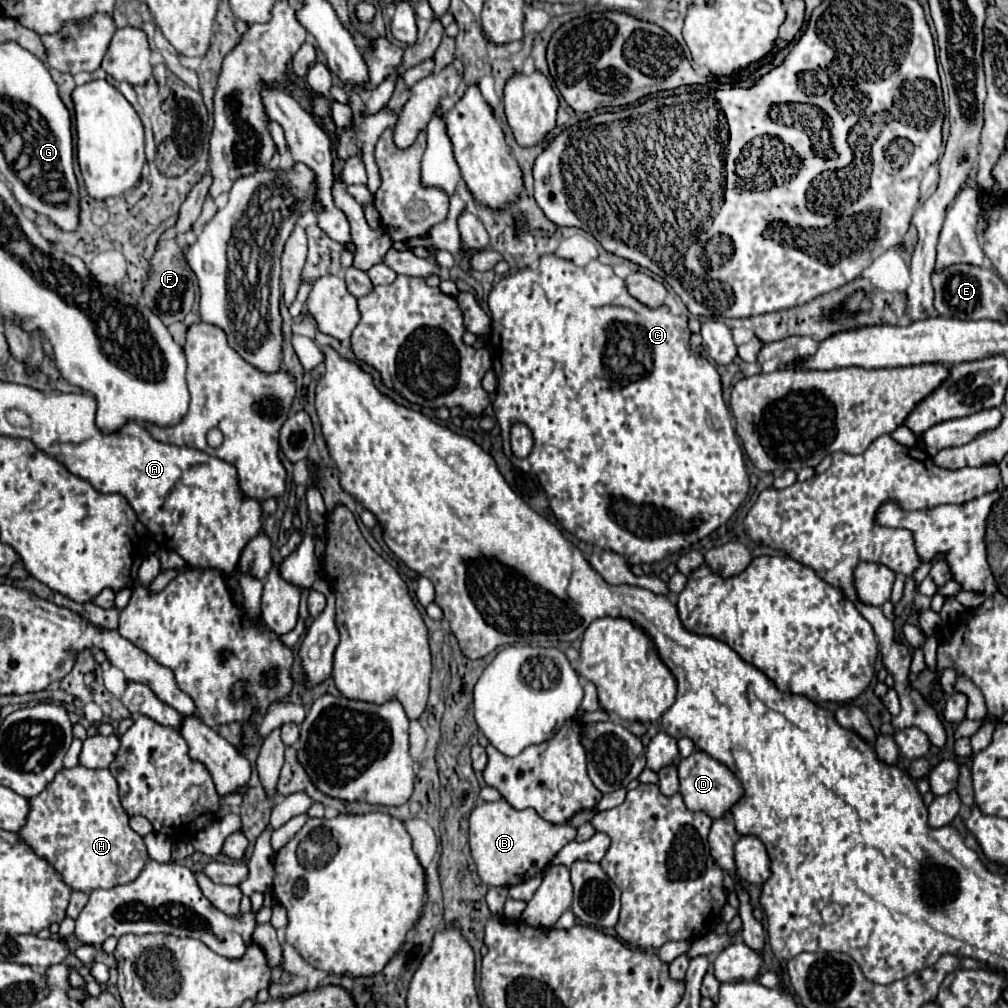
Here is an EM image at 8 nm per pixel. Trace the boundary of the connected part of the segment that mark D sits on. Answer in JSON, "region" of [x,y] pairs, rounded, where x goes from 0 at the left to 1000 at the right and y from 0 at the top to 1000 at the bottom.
{"region":[[[688,746],[684,752],[678,752],[672,762],[676,774],[676,790],[686,806],[699,806],[707,813],[717,812],[721,806],[725,806],[725,800],[737,792],[737,778],[731,774],[731,770],[721,760],[703,752],[699,746]]]}

